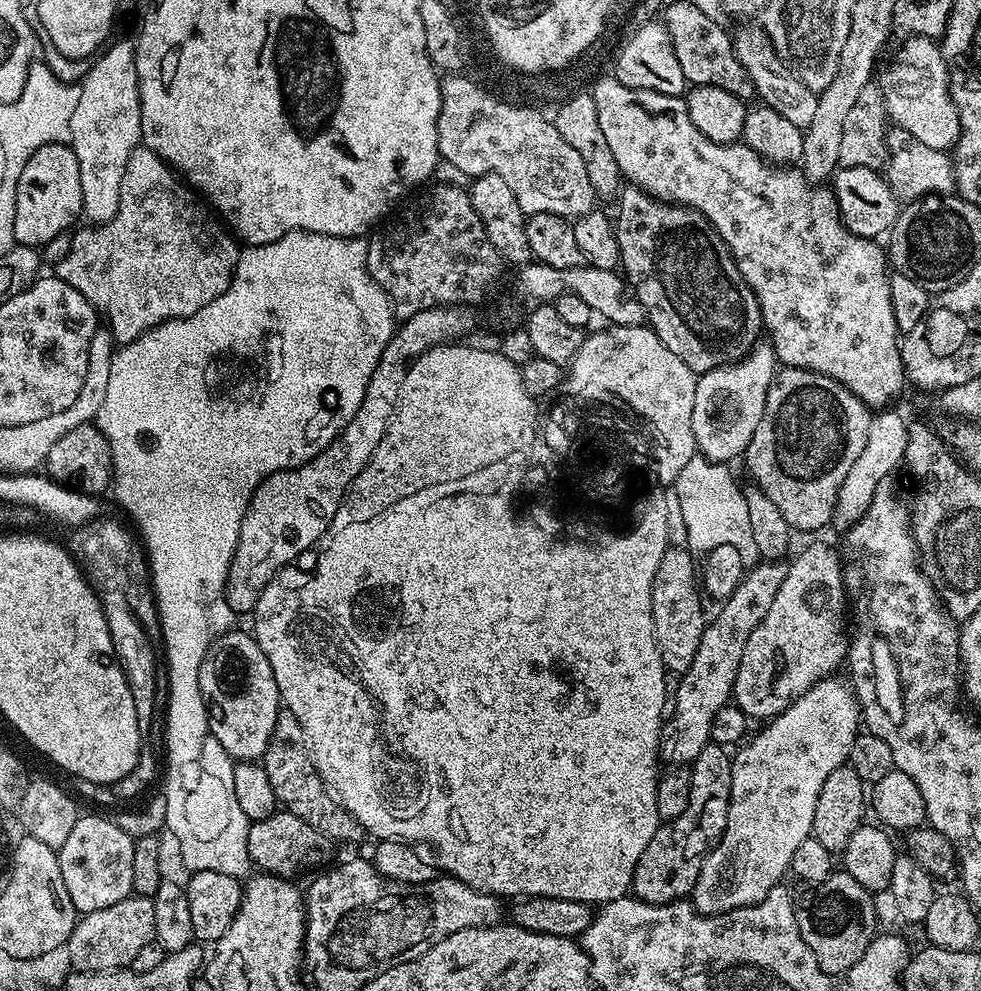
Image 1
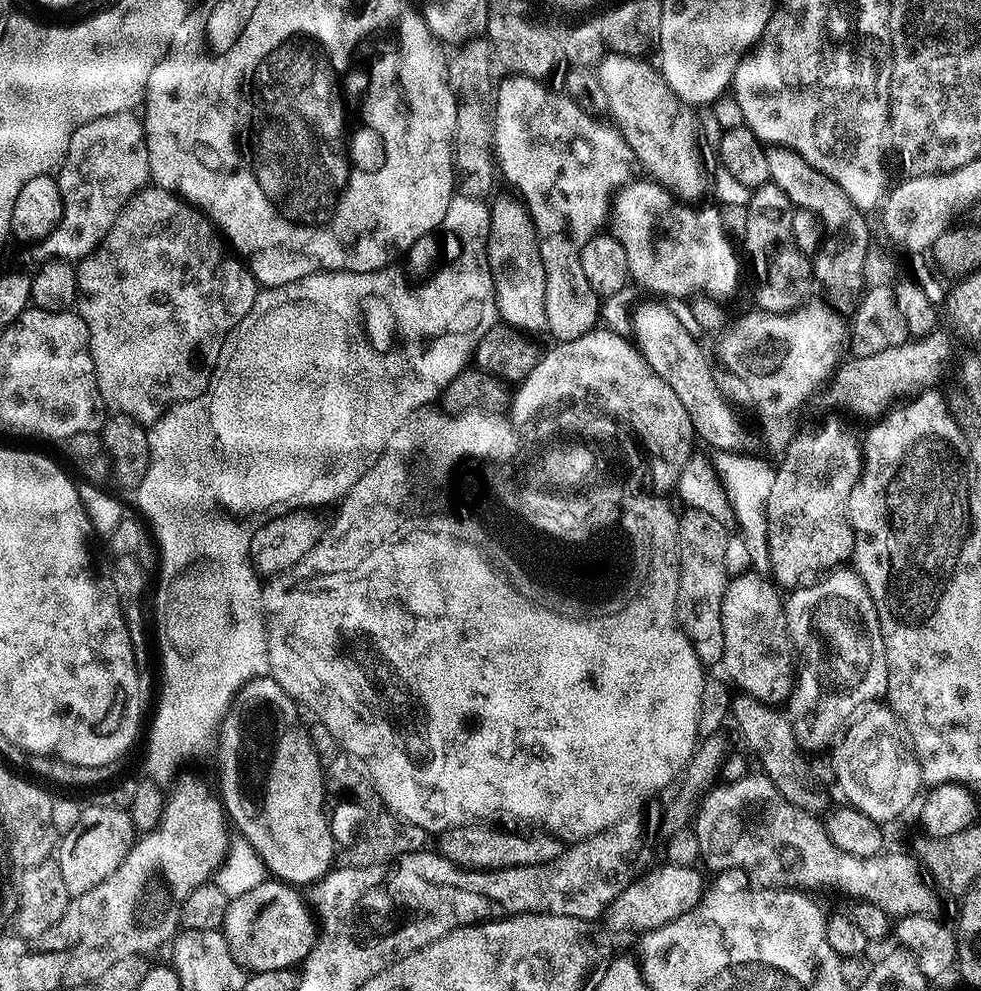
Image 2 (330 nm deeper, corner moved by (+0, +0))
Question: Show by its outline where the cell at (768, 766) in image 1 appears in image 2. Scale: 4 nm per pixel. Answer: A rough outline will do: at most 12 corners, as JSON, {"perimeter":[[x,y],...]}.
{"perimeter":[[837,567],[783,601],[786,715],[831,745],[888,691],[874,598]]}

